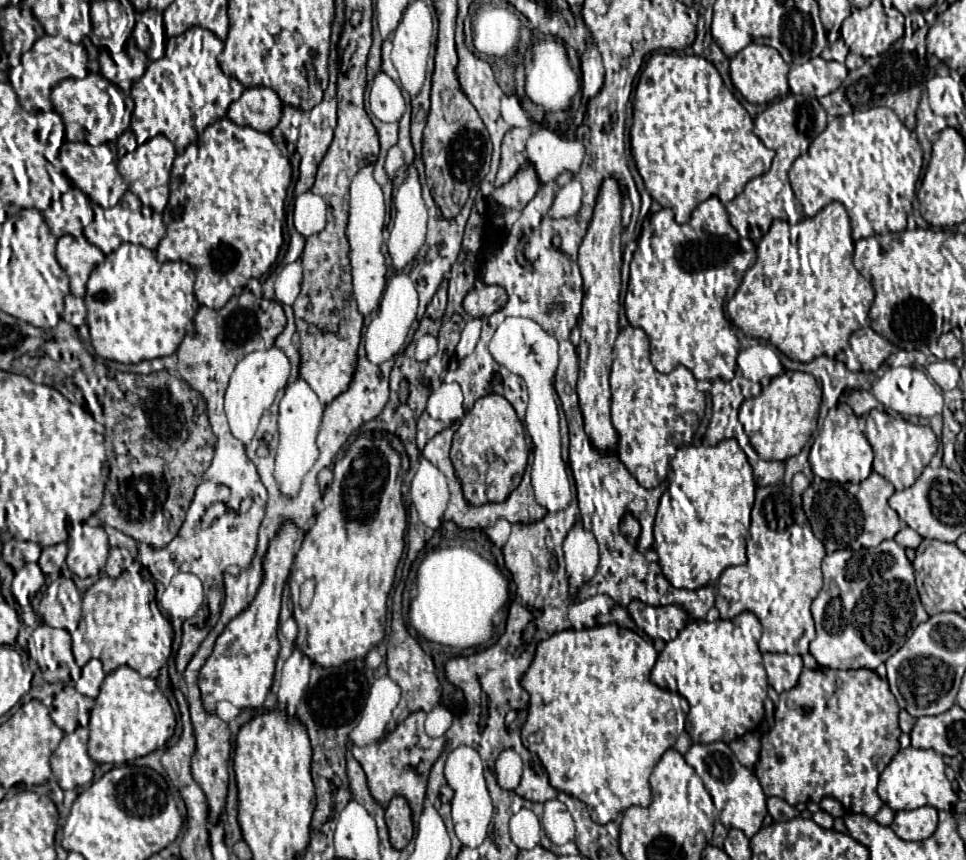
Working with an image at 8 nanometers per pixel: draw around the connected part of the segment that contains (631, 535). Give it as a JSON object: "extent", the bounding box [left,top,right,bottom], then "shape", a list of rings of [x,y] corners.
{"extent":[620,515,640,541],"shape":[[[626,515],[626,517],[622,519],[620,531],[622,531],[630,541],[636,541],[636,539],[640,537],[640,523],[638,523],[632,515]]]}

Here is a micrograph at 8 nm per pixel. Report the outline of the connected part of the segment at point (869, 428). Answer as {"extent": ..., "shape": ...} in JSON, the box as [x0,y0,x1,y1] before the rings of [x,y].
{"extent":[864,409,938,491],"shape":[[[872,409],[866,415],[864,435],[874,449],[874,471],[888,479],[896,487],[896,491],[914,485],[914,481],[920,477],[922,469],[930,463],[932,455],[938,449],[938,439],[930,427],[912,425],[902,417],[892,417],[886,411],[878,409]]]}

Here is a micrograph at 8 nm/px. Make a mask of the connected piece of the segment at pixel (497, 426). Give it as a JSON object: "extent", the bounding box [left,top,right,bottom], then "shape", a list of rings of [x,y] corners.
{"extent":[450,393,528,505],"shape":[[[496,393],[480,397],[464,415],[460,429],[454,433],[450,451],[450,459],[454,463],[456,477],[462,483],[466,501],[472,505],[504,501],[522,479],[528,453],[528,437],[514,407]]]}

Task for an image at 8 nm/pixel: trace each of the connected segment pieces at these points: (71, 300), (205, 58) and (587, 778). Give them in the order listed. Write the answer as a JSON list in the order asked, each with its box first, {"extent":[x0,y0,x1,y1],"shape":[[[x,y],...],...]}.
[{"extent":[62,295,86,327],"shape":[[[68,295],[66,297],[66,309],[62,313],[62,319],[68,321],[70,325],[74,325],[74,327],[84,325],[84,321],[86,321],[86,305],[84,305],[84,299],[74,297],[74,295]]]},{"extent":[132,27,244,153],"shape":[[[202,27],[188,29],[168,41],[164,57],[152,61],[132,87],[132,131],[138,145],[150,137],[164,135],[174,143],[176,153],[182,153],[212,121],[226,117],[228,107],[242,95],[244,85],[220,69],[218,53],[222,49],[224,41]]]},{"extent":[522,623,688,823],"shape":[[[616,623],[600,625],[600,627],[594,627],[594,629],[580,629],[580,631],[566,629],[566,631],[554,633],[552,637],[548,637],[548,639],[544,639],[544,641],[538,643],[534,661],[532,661],[532,665],[528,667],[528,671],[522,677],[522,687],[530,695],[528,717],[526,717],[526,723],[522,727],[522,743],[526,745],[526,749],[534,751],[540,757],[544,769],[548,771],[550,785],[554,785],[554,789],[558,789],[558,791],[564,791],[564,793],[568,793],[568,795],[584,801],[588,805],[588,811],[590,811],[592,821],[596,821],[596,823],[610,823],[624,809],[628,809],[632,805],[638,805],[638,807],[648,807],[650,805],[650,785],[648,785],[648,777],[650,777],[654,765],[664,755],[664,751],[670,749],[670,747],[674,747],[677,737],[685,730],[686,712],[683,711],[682,707],[684,706],[682,705],[688,705],[687,701],[679,693],[671,692],[667,689],[660,689],[660,687],[656,687],[650,681],[650,671],[656,665],[656,657],[658,657],[658,653],[652,647],[650,641],[642,639],[638,633],[634,633],[630,629],[618,627]]]}]

